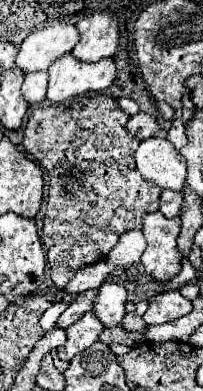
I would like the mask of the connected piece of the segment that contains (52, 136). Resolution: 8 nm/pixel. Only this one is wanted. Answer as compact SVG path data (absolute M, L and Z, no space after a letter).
M92 95L92 97L80 97L76 101L72 101L70 105L46 105L46 107L38 107L34 109L34 113L30 115L28 123L26 123L26 129L24 129L24 149L26 153L34 155L34 159L40 163L40 167L44 167L48 171L48 205L46 205L46 217L44 217L44 229L42 229L42 245L44 245L44 251L46 251L46 259L48 259L48 265L50 265L50 279L54 281L54 285L58 289L64 289L68 285L68 281L76 275L78 269L82 269L84 265L90 265L90 263L96 263L98 259L104 259L112 247L118 243L120 235L124 231L130 231L130 229L140 229L140 217L144 213L150 213L150 211L158 211L158 197L160 197L160 187L156 187L152 181L144 179L136 167L136 159L132 153L136 153L136 145L140 145L136 141L136 137L132 137L124 125L128 121L130 115L126 115L120 107L118 107L118 101L112 99L110 95Z

